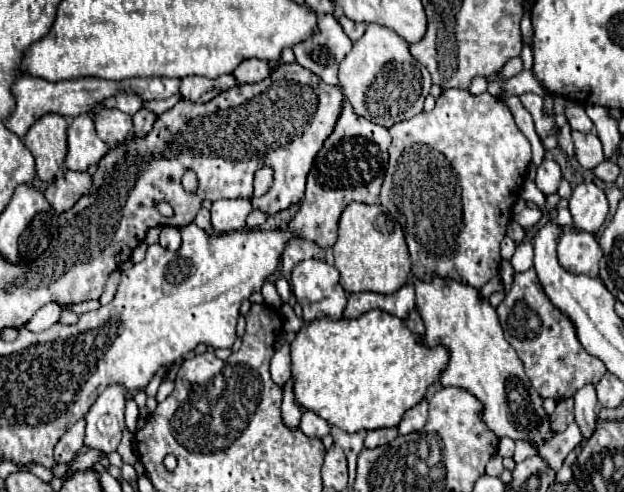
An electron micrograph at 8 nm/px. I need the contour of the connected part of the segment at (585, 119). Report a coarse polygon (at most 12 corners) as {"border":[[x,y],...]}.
{"border":[[566,101],[564,115],[570,127],[590,133],[592,119],[584,107]]}

